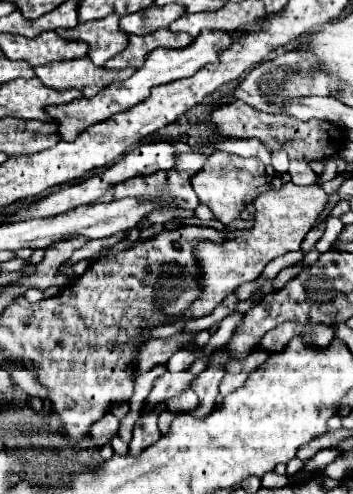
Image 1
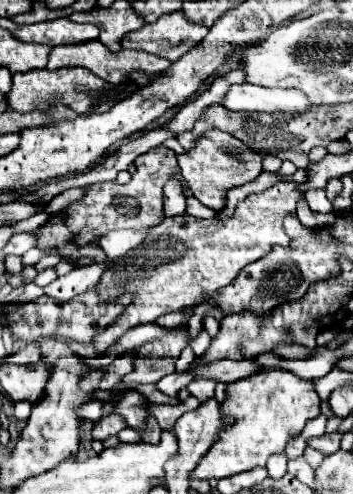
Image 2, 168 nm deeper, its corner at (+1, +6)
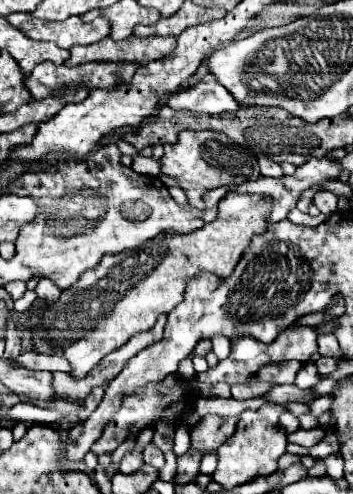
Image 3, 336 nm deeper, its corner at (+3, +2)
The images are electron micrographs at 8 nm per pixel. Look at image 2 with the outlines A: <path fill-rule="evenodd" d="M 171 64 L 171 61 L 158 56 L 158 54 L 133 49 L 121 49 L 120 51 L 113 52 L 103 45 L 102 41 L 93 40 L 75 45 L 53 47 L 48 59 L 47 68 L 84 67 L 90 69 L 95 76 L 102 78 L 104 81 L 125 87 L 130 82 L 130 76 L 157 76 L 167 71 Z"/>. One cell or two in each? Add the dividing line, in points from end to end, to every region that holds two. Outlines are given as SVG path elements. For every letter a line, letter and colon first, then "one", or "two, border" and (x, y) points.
A: one

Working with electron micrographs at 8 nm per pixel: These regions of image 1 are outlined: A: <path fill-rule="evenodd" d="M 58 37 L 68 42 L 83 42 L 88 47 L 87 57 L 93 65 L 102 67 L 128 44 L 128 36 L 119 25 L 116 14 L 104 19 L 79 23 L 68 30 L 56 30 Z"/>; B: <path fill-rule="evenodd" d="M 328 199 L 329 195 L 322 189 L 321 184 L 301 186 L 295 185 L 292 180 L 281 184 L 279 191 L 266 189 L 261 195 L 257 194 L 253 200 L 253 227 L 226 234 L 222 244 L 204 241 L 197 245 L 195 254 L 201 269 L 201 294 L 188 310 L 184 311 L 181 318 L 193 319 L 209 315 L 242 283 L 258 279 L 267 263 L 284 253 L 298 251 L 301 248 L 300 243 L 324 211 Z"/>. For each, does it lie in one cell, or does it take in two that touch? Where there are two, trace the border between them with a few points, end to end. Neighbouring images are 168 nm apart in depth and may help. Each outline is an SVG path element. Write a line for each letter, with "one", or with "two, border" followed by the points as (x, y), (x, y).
A: one
B: one

